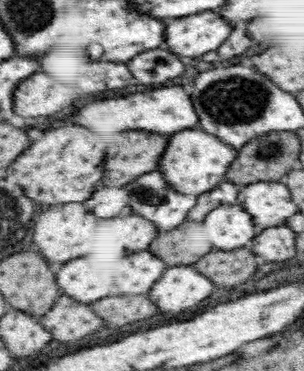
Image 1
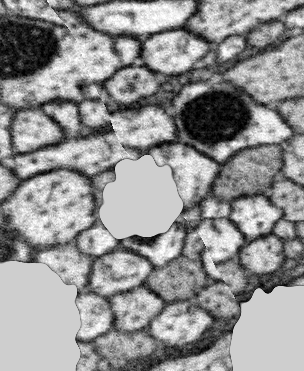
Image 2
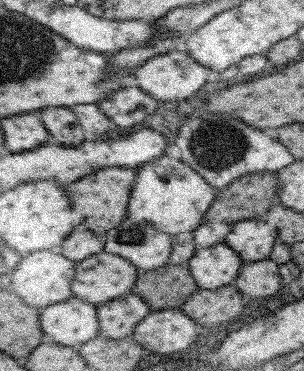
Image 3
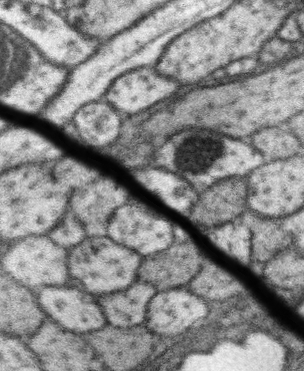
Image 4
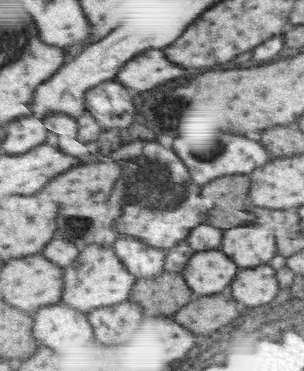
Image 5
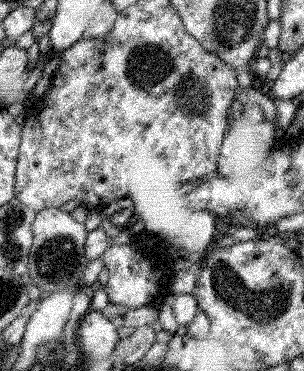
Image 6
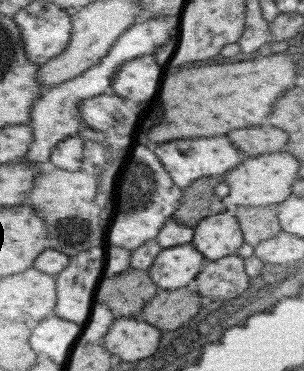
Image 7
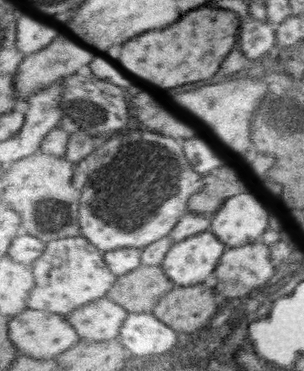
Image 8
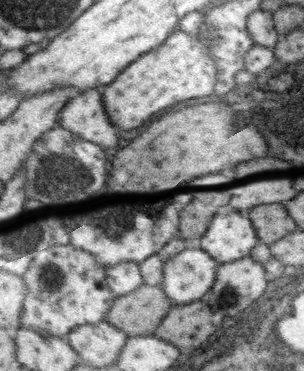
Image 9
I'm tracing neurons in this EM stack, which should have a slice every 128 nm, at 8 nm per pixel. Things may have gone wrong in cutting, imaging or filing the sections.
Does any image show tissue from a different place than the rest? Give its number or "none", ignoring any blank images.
6

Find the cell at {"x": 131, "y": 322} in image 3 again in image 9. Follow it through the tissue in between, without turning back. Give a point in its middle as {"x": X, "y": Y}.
{"x": 98, "y": 346}

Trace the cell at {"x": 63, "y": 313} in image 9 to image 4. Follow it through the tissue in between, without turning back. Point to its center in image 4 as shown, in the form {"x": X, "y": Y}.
{"x": 102, "y": 267}

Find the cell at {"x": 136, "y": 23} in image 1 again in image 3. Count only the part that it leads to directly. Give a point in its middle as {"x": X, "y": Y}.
{"x": 19, "y": 67}

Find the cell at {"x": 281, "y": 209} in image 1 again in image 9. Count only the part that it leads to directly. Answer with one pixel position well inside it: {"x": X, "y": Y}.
{"x": 231, "y": 236}

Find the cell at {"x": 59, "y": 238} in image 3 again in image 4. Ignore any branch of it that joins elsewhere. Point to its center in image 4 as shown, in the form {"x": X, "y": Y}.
{"x": 10, "y": 205}

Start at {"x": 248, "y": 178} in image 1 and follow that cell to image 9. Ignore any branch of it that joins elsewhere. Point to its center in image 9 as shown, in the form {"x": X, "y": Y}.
{"x": 210, "y": 202}

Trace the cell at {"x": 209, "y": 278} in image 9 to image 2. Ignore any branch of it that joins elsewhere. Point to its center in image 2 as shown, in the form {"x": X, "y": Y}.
{"x": 218, "y": 240}

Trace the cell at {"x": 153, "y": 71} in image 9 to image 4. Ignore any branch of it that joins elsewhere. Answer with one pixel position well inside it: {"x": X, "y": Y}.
{"x": 197, "y": 54}

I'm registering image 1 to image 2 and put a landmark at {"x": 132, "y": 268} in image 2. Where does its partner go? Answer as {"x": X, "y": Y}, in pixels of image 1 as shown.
{"x": 125, "y": 238}

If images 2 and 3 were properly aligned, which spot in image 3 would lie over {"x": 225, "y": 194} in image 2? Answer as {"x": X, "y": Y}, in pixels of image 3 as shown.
{"x": 232, "y": 214}

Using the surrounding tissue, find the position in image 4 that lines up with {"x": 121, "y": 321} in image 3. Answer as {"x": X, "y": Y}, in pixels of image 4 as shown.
{"x": 136, "y": 302}

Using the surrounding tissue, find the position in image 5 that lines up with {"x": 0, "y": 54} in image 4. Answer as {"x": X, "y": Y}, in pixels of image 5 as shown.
{"x": 15, "y": 27}

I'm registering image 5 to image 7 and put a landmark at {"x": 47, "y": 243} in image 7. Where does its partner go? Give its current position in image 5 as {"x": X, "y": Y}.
{"x": 40, "y": 236}

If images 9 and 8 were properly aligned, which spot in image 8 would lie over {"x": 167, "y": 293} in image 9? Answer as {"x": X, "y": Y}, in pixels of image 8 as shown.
{"x": 159, "y": 281}

